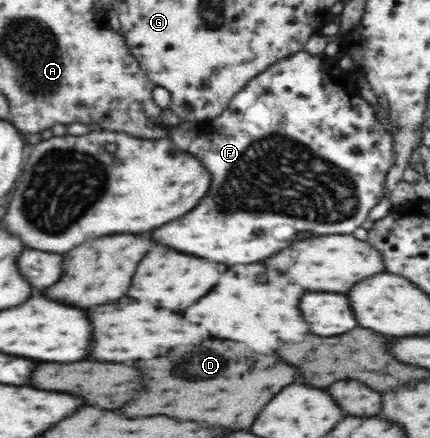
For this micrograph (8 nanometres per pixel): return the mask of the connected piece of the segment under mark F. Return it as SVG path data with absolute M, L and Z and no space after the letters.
M298 51L290 56L271 64L264 72L260 72L250 79L246 87L240 89L234 99L231 99L226 111L222 115L216 116L212 123L200 122L200 125L190 122L180 122L176 126L170 127L169 137L180 149L194 154L202 162L211 178L212 189L206 199L202 199L200 207L188 213L182 221L170 223L152 237L160 243L166 243L178 251L186 251L192 255L200 255L212 261L224 261L230 265L250 265L250 263L262 263L266 255L274 255L274 251L282 251L290 239L298 239L298 235L353 235L356 229L360 229L365 221L370 217L372 207L378 207L383 201L383 187L390 167L392 167L392 137L384 127L378 127L380 123L374 119L372 107L360 99L358 95L350 95L344 85L332 85L328 83L328 69L332 69L332 59L328 57L314 57L304 51Z

